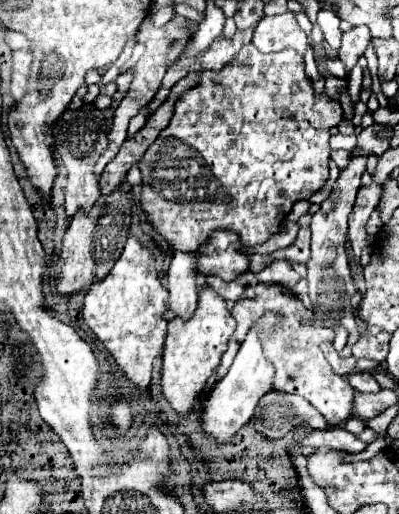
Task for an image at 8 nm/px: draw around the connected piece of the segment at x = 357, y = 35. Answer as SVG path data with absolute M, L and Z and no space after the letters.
M356 26L356 28L348 30L346 34L342 34L342 46L340 46L338 52L340 52L340 60L342 60L344 70L346 70L346 78L350 76L350 72L356 66L358 58L368 48L370 38L372 36L370 36L368 28L364 28L364 26Z

